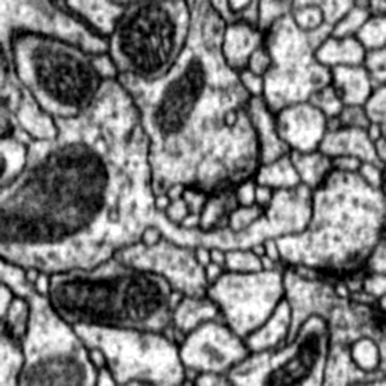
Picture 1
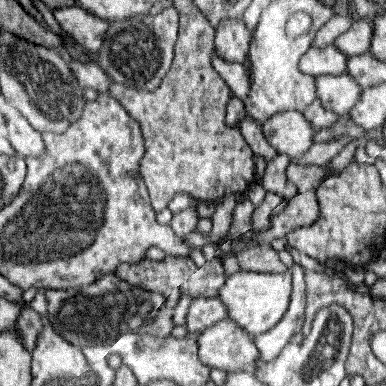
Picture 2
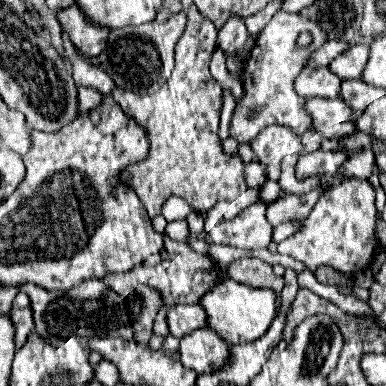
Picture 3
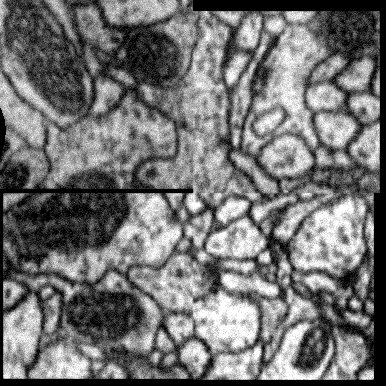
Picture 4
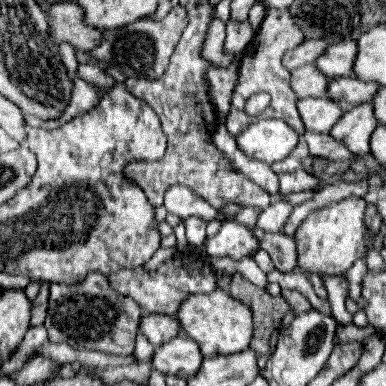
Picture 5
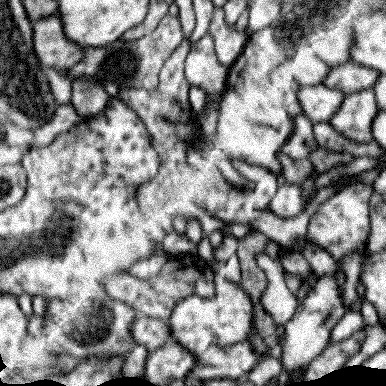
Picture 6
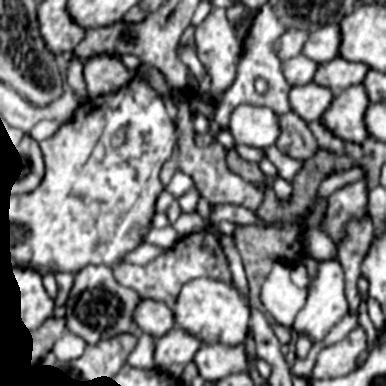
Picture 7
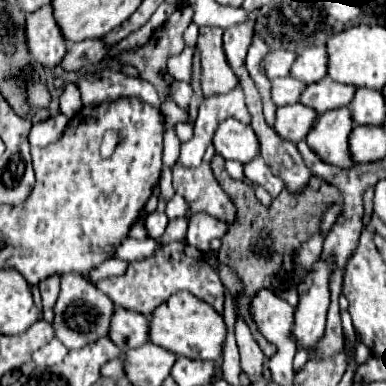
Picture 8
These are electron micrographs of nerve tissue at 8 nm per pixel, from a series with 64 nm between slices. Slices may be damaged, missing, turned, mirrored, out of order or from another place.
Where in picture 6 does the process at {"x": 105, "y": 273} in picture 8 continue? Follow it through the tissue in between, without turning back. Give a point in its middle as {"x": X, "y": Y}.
{"x": 149, "y": 269}

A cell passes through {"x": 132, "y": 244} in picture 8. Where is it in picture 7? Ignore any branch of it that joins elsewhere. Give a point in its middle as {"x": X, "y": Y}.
{"x": 163, "y": 238}

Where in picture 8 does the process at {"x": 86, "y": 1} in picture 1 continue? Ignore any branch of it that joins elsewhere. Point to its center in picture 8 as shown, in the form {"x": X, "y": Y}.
{"x": 47, "y": 47}

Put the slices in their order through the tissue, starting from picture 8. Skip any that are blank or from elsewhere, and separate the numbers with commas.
8, 7, 6, 5, 4, 3, 2, 1

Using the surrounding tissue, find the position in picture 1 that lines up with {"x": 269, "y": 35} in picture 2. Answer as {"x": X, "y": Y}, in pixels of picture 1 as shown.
{"x": 278, "y": 27}

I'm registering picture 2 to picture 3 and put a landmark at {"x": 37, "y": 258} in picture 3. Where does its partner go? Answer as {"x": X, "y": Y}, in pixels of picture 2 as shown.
{"x": 47, "y": 259}

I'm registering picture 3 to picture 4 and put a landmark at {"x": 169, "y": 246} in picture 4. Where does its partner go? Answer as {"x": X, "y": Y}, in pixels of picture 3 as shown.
{"x": 143, "y": 254}

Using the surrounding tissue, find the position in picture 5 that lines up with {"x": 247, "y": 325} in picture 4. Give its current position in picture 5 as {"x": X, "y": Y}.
{"x": 246, "y": 324}

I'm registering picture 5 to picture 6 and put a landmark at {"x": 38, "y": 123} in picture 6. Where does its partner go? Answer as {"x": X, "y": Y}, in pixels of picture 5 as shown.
{"x": 47, "y": 109}

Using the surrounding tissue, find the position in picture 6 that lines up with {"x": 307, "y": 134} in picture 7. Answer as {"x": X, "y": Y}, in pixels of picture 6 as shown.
{"x": 307, "y": 138}

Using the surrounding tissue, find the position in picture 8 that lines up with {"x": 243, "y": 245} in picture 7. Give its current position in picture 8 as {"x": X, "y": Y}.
{"x": 230, "y": 261}

